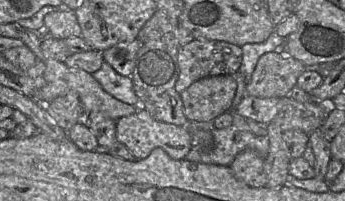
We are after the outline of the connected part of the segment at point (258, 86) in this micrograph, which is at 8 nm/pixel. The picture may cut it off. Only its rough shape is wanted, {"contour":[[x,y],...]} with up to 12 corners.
{"contour":[[282,50],[262,55],[248,96],[287,97],[307,68]]}

